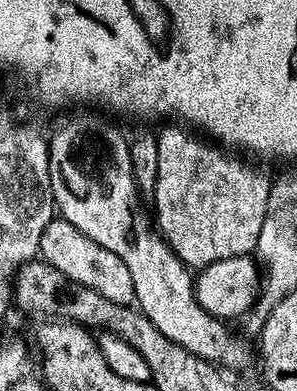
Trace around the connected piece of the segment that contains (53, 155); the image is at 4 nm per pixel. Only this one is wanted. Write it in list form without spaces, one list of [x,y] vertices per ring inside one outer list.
[[[75,113],[72,117],[61,118],[59,126],[57,126],[52,133],[49,133],[47,154],[49,155],[49,179],[51,180],[51,190],[53,191],[53,199],[55,200],[55,208],[58,216],[62,218],[62,220],[73,223],[73,227],[77,227],[77,231],[81,231],[81,235],[89,235],[89,239],[93,239],[93,243],[101,243],[101,247],[105,247],[105,251],[113,251],[113,255],[117,255],[117,259],[121,259],[121,263],[125,263],[125,267],[129,267],[129,275],[133,279],[133,291],[135,292],[134,304],[137,306],[139,312],[146,315],[149,319],[149,323],[153,323],[153,327],[157,327],[157,331],[161,331],[161,335],[165,335],[167,339],[173,339],[173,343],[185,347],[185,351],[189,351],[193,355],[197,355],[201,359],[210,361],[220,367],[232,365],[233,368],[239,369],[250,357],[253,357],[252,346],[250,349],[250,347],[242,341],[242,339],[244,340],[242,336],[239,336],[240,338],[234,337],[234,335],[223,326],[226,324],[224,324],[220,318],[209,315],[199,306],[195,298],[195,282],[193,280],[192,270],[186,268],[178,255],[167,246],[166,241],[164,241],[162,236],[157,232],[148,210],[147,213],[143,210],[143,206],[145,205],[139,196],[137,183],[134,182],[133,163],[130,161],[130,147],[125,133],[123,135],[122,131],[119,130],[113,122],[106,121],[103,117],[86,117],[83,113]]]

